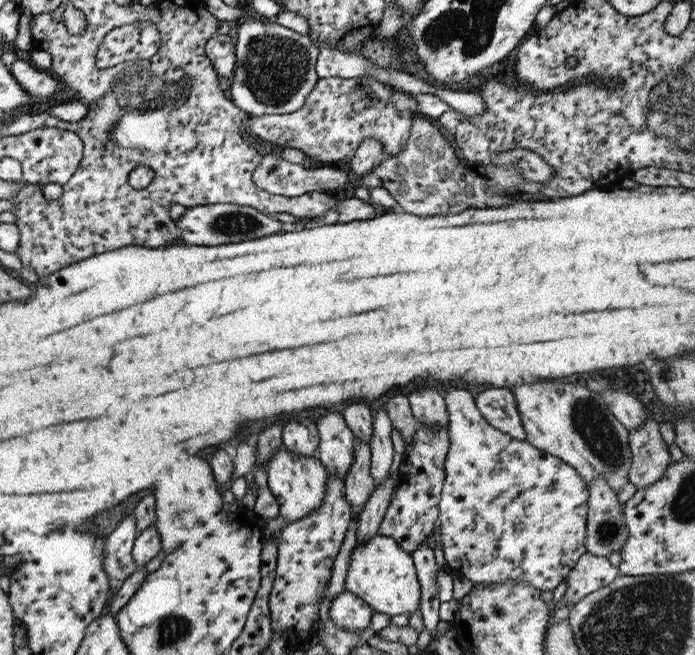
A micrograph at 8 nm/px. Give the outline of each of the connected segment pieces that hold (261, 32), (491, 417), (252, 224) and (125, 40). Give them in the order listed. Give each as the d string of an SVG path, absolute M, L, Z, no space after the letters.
M247 15L235 24L231 34L236 61L230 83L224 87L230 101L256 117L289 114L301 108L319 80L315 72L318 48L309 42L309 37L275 23L272 18L261 22Z
M504 388L480 390L474 398L475 408L484 421L510 438L525 441L525 431L513 394Z
M205 204L186 208L185 212L174 222L179 228L177 234L183 245L217 245L231 244L244 240L255 240L276 233L281 222L272 215L263 214L250 206L236 204Z
M151 22L131 28L123 25L115 31L107 32L96 47L94 56L97 68L109 68L123 61L146 59L159 48L159 34Z

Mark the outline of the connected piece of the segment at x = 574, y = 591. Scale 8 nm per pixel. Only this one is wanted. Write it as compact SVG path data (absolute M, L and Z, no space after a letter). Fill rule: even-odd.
M583 553L567 573L567 589L559 601L552 603L551 611L555 612L566 602L575 604L586 594L607 586L618 575L618 567L611 565L604 556Z

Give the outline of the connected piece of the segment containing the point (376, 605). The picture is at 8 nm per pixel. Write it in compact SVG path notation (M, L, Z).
M379 534L353 548L349 556L344 586L356 594L373 612L392 617L408 614L420 605L420 584L412 563L412 556L397 546L393 538Z

